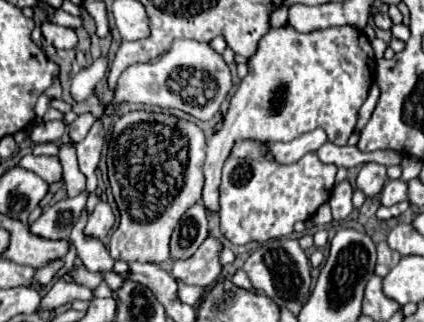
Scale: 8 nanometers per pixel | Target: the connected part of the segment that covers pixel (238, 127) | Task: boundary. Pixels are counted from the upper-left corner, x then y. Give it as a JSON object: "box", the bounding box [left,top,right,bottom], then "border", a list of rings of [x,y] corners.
{"box":[203,26,375,214],"border":[[[291,26],[271,28],[267,36],[261,38],[259,50],[247,62],[249,74],[241,80],[235,96],[231,98],[223,128],[207,144],[207,160],[203,166],[205,188],[203,204],[211,214],[219,214],[219,184],[221,184],[221,166],[229,156],[229,150],[239,138],[255,138],[261,142],[287,142],[315,128],[323,128],[329,136],[329,142],[345,146],[357,124],[357,112],[367,98],[369,86],[375,74],[375,54],[367,36],[351,26],[325,28],[309,34],[299,34]]]}

